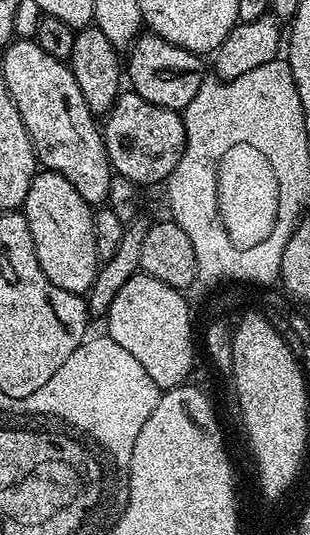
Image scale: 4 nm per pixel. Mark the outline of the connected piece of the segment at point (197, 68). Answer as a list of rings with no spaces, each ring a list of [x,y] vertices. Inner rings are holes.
[[[140,35],[126,54],[125,77],[126,80],[127,77],[131,80],[130,88],[141,95],[141,99],[157,107],[181,111],[195,98],[197,91],[201,91],[205,80],[203,61],[200,54],[185,51],[165,39],[154,35]]]

